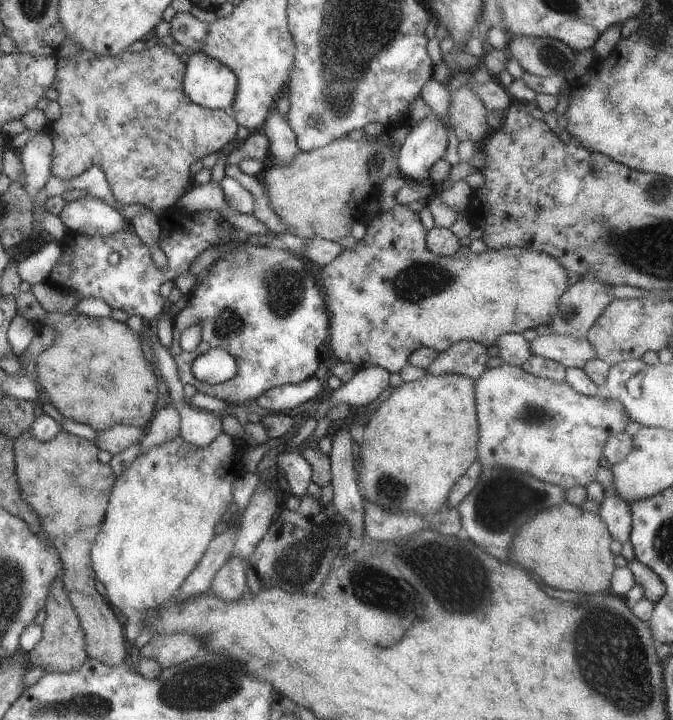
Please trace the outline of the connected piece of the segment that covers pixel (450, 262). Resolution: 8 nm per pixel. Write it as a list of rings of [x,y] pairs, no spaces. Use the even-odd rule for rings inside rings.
[[[395,203],[387,211],[378,211],[376,216],[367,224],[363,238],[355,242],[351,249],[343,249],[329,264],[312,267],[312,274],[318,288],[324,296],[324,307],[329,317],[327,348],[328,355],[337,362],[351,362],[359,368],[378,366],[388,373],[399,372],[408,363],[408,356],[416,348],[427,347],[436,350],[437,354],[449,348],[453,343],[462,340],[473,341],[489,347],[505,333],[519,333],[527,328],[549,325],[551,319],[557,314],[557,305],[560,296],[568,289],[567,271],[554,258],[542,252],[530,251],[521,247],[501,247],[500,249],[487,249],[482,253],[467,251],[462,254],[455,251],[452,255],[437,256],[427,250],[424,243],[425,229],[419,222],[417,213],[411,211],[407,205]]]

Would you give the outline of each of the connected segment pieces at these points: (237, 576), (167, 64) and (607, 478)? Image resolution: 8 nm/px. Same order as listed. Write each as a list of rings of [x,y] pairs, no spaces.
[[[235,554],[213,575],[207,593],[223,602],[238,599],[246,585],[245,560]]]
[[[152,45],[141,49],[139,52],[121,51],[117,56],[101,56],[91,51],[79,51],[75,56],[56,59],[56,71],[52,86],[57,91],[57,104],[60,106],[60,116],[55,121],[49,122],[48,135],[52,140],[52,157],[50,160],[51,174],[61,180],[67,180],[74,176],[79,176],[84,170],[91,166],[99,166],[104,172],[105,180],[108,184],[111,196],[117,204],[130,205],[131,203],[140,205],[145,209],[152,210],[158,217],[167,211],[167,208],[174,206],[183,193],[188,191],[193,185],[189,166],[199,158],[203,158],[213,152],[221,151],[223,146],[235,137],[238,124],[233,120],[231,112],[225,109],[208,109],[193,104],[185,98],[181,90],[181,80],[184,80],[184,63],[177,58],[169,47]]]
[[[597,467],[594,480],[602,486],[604,492],[597,514],[606,526],[611,540],[617,540],[622,545],[627,542],[631,530],[628,506],[613,490],[612,474],[609,469]]]

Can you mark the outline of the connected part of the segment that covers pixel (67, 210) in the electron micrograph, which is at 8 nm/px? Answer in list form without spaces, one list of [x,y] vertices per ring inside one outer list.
[[[91,196],[65,203],[58,217],[67,230],[92,237],[114,233],[127,225],[119,212]]]

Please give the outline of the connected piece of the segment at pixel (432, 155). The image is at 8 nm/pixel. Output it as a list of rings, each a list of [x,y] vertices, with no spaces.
[[[427,116],[416,123],[397,151],[396,172],[404,180],[429,182],[429,169],[444,158],[447,129],[441,118]]]

